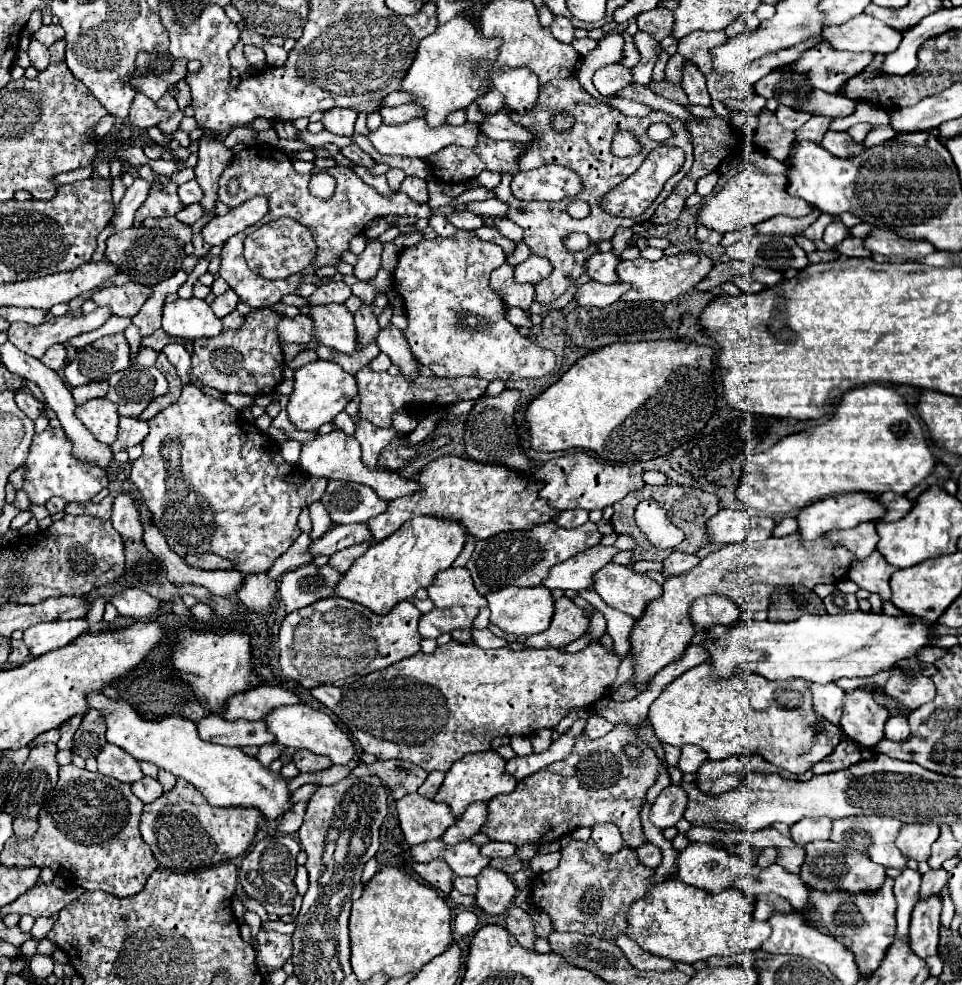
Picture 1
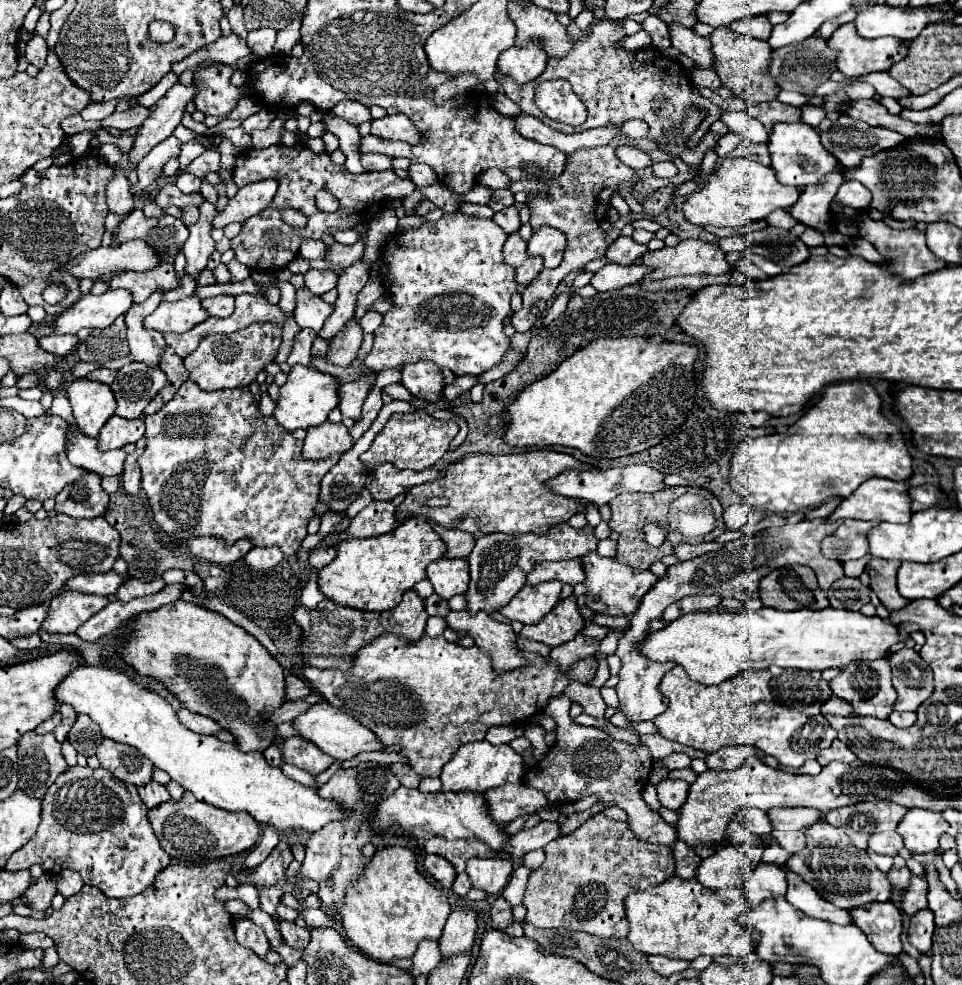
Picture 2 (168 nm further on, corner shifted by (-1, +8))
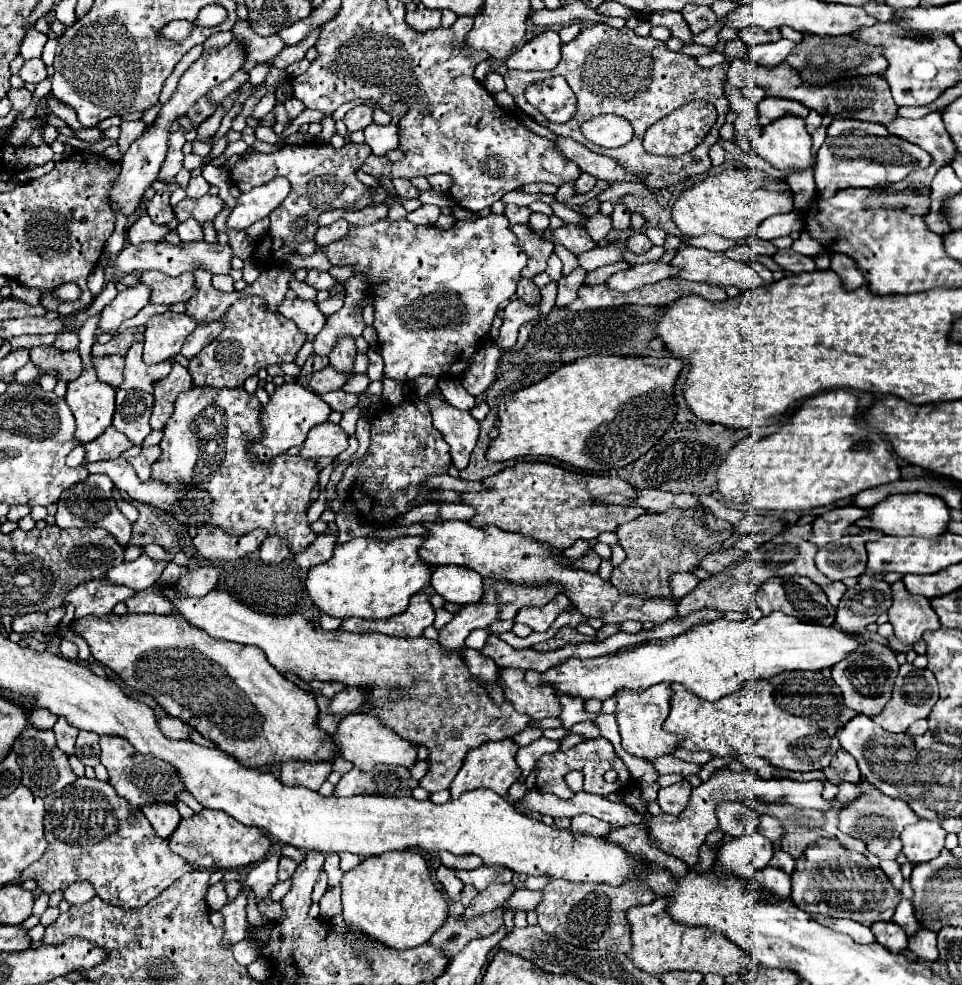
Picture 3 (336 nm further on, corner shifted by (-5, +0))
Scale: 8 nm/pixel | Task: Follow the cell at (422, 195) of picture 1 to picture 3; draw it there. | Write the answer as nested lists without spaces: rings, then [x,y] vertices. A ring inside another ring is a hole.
[[[439,173],[439,175],[429,175],[427,181],[429,181],[431,189],[437,191],[437,193],[447,193],[447,191],[449,191],[449,185],[451,185],[449,177],[443,175],[443,173]]]

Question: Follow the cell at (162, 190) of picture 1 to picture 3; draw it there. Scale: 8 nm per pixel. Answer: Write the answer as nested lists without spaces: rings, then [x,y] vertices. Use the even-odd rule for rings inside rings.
[[[205,195],[201,199],[183,199],[179,201],[173,211],[175,211],[175,217],[179,221],[185,221],[189,217],[197,219],[199,223],[205,223],[209,219],[215,219],[215,215],[225,207],[223,199],[221,197],[213,197],[213,195]]]

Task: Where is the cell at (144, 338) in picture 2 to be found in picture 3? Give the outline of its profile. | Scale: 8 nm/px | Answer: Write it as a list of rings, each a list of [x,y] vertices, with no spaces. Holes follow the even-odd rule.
[[[137,341],[125,355],[125,371],[123,371],[125,381],[121,383],[121,389],[143,389],[153,393],[155,383],[169,375],[171,365],[173,365],[171,359],[147,365],[143,361],[143,341]]]

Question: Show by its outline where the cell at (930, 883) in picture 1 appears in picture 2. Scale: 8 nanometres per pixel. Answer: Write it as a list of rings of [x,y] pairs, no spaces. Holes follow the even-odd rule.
[[[913,877],[909,889],[901,893],[901,911],[913,917],[917,911],[927,907],[927,881],[925,877]]]

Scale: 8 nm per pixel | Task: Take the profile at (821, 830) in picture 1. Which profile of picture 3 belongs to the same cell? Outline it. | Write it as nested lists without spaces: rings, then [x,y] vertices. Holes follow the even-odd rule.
[[[761,815],[759,833],[765,835],[767,839],[771,839],[771,841],[779,841],[779,837],[785,835],[785,829],[783,829],[781,821],[775,815]]]

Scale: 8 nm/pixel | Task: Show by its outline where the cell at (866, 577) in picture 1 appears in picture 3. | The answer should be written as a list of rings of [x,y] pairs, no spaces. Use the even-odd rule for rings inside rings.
[[[895,581],[891,585],[893,593],[893,605],[889,607],[889,623],[895,629],[895,637],[905,643],[913,645],[923,637],[929,629],[939,629],[939,617],[935,615],[929,599],[917,595],[909,595],[903,581]]]

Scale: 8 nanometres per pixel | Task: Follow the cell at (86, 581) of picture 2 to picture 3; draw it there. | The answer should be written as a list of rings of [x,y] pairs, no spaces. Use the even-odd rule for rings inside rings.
[[[145,553],[131,561],[131,563],[121,563],[113,569],[109,569],[105,581],[109,581],[111,585],[125,585],[133,591],[141,591],[147,589],[151,585],[157,583],[157,579],[161,577],[161,571],[165,569],[167,563],[155,563],[151,561]]]

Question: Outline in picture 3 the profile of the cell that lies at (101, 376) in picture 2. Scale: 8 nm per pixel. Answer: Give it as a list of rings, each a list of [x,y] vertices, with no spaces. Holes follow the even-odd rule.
[[[121,355],[95,357],[95,369],[99,373],[99,379],[117,389],[123,381],[123,363],[125,363],[125,357]]]

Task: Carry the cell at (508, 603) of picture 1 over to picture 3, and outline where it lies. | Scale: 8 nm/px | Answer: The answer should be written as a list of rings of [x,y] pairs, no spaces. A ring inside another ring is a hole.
[[[559,593],[553,601],[549,601],[543,607],[523,607],[513,621],[523,623],[533,631],[547,631],[555,621],[555,617],[567,609],[567,605],[569,605],[569,597]]]

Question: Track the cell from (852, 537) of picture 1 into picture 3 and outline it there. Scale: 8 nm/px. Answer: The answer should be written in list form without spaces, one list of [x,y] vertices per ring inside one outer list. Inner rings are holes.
[[[863,531],[853,535],[845,545],[827,545],[817,551],[815,563],[817,569],[833,581],[843,581],[845,577],[859,577],[867,565],[865,543],[879,539],[883,533],[879,531]]]

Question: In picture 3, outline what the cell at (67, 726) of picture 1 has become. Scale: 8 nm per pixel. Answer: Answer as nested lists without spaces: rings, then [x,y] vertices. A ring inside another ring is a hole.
[[[59,717],[59,721],[55,723],[55,727],[53,727],[53,733],[55,733],[55,737],[57,737],[57,747],[63,751],[63,753],[67,753],[67,755],[73,755],[73,747],[75,747],[75,739],[77,739],[77,729],[75,727],[71,727],[67,721],[65,721],[65,717]]]

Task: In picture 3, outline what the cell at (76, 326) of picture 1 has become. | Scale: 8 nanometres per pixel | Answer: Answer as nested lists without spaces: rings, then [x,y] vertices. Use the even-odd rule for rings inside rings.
[[[137,283],[133,287],[127,287],[103,309],[99,317],[99,329],[103,333],[115,335],[121,323],[125,319],[135,317],[147,303],[149,303],[149,289],[145,289],[145,285]]]

